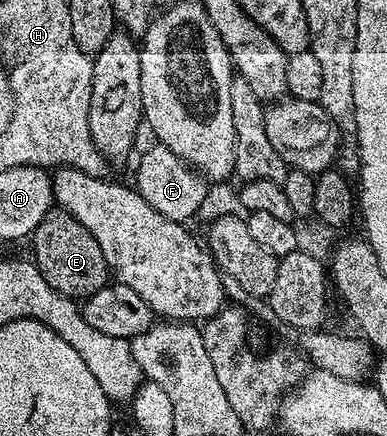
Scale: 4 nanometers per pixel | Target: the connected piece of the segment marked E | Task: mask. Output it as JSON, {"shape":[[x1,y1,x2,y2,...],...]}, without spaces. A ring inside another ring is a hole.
{"shape":[[55,206,41,218,41,222,30,237,29,244,35,247,33,263,39,267,45,282,53,286,62,296,86,298,97,294,109,283,109,273,105,254,101,254,101,246,97,246,97,238,77,222,73,214,64,212]]}

